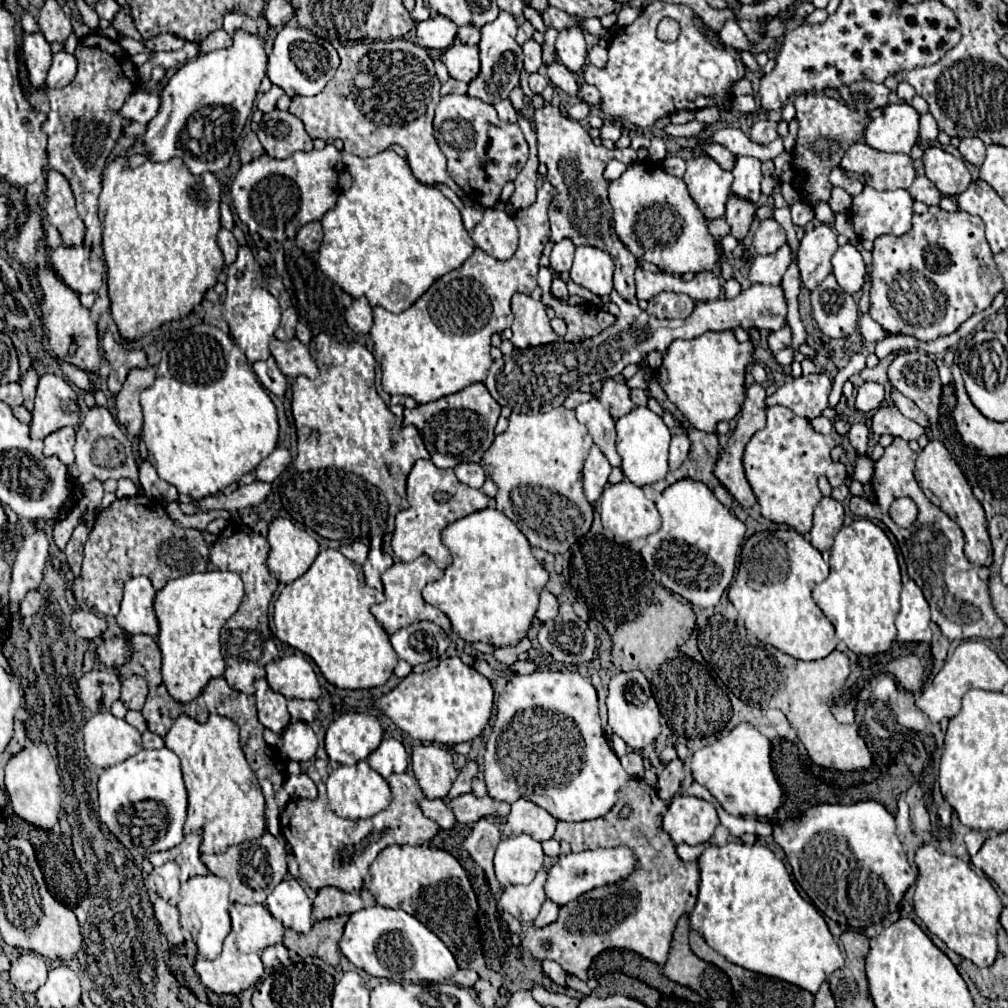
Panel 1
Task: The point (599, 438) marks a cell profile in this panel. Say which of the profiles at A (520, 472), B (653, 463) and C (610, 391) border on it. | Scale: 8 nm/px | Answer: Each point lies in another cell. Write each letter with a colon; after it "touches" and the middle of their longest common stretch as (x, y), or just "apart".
A: touches (584, 426)
B: touches (616, 444)
C: touches (606, 408)

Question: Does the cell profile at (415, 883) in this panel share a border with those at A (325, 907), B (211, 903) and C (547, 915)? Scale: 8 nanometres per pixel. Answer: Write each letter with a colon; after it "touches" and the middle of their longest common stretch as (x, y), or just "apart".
A: touches (371, 894)
B: apart
C: apart

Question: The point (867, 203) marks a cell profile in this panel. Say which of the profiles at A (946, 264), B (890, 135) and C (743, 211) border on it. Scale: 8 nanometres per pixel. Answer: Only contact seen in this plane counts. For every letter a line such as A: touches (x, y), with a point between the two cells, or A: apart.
A: touches (897, 235)
B: apart
C: apart

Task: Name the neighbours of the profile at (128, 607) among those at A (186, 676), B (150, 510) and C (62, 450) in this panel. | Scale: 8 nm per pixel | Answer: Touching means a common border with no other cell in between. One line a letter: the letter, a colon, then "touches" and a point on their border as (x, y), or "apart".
A: touches (155, 614)
B: touches (124, 584)
C: apart

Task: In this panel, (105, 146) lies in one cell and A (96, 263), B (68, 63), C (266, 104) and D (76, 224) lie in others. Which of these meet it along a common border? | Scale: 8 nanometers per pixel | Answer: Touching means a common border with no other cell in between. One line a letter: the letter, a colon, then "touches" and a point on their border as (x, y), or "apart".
A: touches (92, 249)
B: touches (73, 77)
C: apart
D: touches (74, 199)

